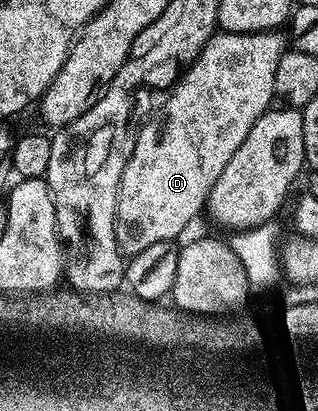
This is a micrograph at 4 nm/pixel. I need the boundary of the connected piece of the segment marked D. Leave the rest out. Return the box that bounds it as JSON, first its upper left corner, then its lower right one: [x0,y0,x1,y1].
[115,31,286,255]

